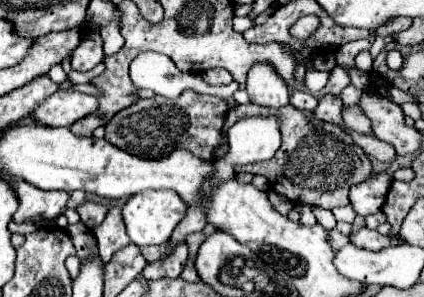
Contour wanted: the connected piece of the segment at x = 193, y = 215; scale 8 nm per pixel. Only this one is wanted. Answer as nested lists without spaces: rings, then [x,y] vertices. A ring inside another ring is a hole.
[[[187,208],[187,216],[183,218],[183,222],[175,228],[175,232],[171,234],[171,242],[177,246],[181,242],[185,242],[187,234],[193,232],[201,232],[205,228],[207,222],[203,222],[203,210],[191,210]]]

